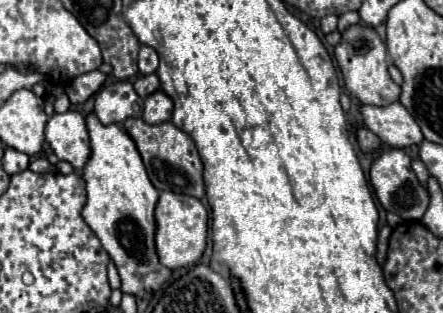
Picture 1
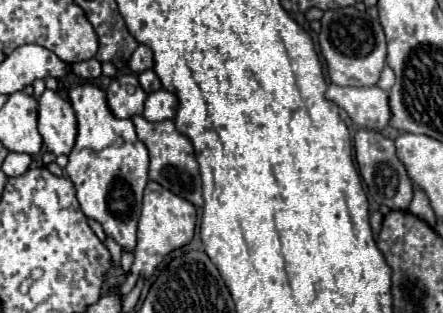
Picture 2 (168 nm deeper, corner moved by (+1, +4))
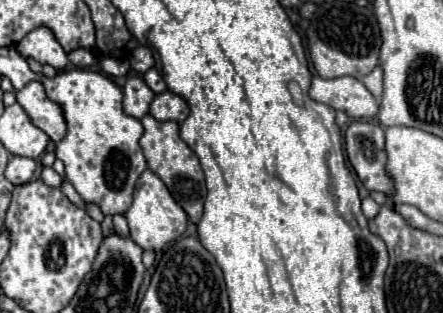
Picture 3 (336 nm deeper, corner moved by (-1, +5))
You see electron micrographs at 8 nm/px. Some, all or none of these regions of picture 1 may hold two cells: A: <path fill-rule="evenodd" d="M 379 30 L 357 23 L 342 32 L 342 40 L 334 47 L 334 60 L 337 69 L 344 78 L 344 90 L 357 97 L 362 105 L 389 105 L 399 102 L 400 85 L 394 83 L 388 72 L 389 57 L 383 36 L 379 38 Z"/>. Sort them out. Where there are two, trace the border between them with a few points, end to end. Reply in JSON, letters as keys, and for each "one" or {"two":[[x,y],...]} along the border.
{"A":"one"}

